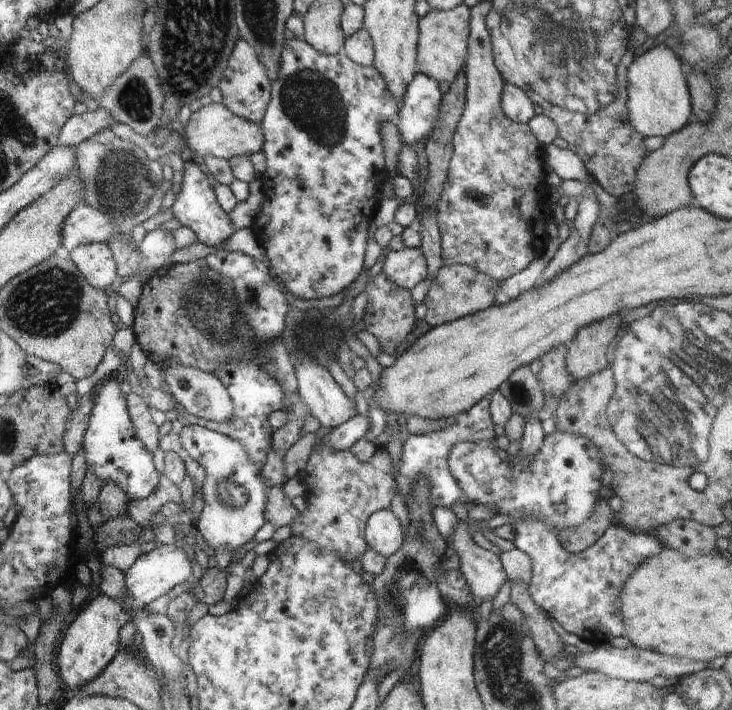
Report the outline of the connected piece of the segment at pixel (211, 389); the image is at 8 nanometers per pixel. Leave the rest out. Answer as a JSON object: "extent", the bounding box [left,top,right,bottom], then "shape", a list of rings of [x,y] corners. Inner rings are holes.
{"extent":[163,366,234,422],"shape":[[[185,366],[165,368],[163,372],[164,376],[166,376],[166,382],[168,382],[172,396],[180,403],[180,406],[186,408],[186,413],[209,421],[218,422],[230,422],[230,420],[234,418],[234,404],[232,404],[232,400],[225,385],[220,382],[220,379],[216,375],[202,372],[202,370],[198,370],[197,368]],[[198,396],[207,398],[208,401],[205,403],[204,407],[200,407],[197,404]]]}

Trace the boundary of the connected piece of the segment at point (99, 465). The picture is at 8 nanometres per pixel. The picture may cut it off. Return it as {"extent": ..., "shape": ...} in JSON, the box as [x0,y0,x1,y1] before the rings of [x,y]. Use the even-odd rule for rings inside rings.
{"extent":[83,380,161,500],"shape":[[[109,380],[97,387],[96,401],[89,418],[89,425],[83,436],[83,449],[87,465],[103,482],[116,482],[124,494],[132,500],[142,500],[156,492],[161,483],[155,479],[153,454],[144,448],[136,438],[136,432],[124,396],[116,380]]]}

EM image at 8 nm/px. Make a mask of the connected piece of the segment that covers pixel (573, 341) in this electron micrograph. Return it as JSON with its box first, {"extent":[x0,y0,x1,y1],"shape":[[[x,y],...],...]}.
{"extent":[566,315,623,378],"shape":[[[622,315],[592,322],[582,327],[566,342],[566,368],[574,378],[586,378],[607,367],[606,352],[618,330],[623,327]]]}

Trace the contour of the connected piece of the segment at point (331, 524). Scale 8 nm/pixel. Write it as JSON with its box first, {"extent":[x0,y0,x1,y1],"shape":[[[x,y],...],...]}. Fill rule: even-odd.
{"extent":[290,444,397,563],"shape":[[[324,444],[309,456],[306,467],[298,471],[297,476],[305,486],[304,497],[308,506],[304,512],[298,513],[290,525],[292,535],[296,538],[306,538],[322,549],[336,552],[344,562],[352,563],[356,558],[361,557],[368,548],[364,534],[368,518],[376,511],[389,509],[397,491],[392,460],[388,456],[388,451],[376,451],[368,462],[360,462],[350,450],[336,452],[328,444]]]}

